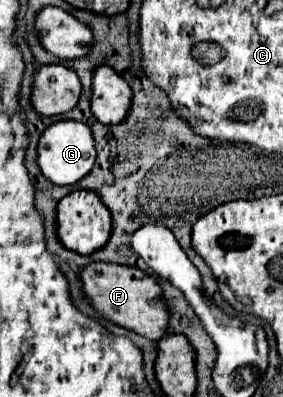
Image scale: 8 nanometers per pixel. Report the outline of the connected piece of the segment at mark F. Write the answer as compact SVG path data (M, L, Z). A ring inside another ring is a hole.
M94 262L82 268L80 282L82 282L82 292L92 304L92 308L98 314L102 314L106 320L118 326L124 326L128 330L134 330L136 334L146 336L148 340L160 340L166 334L168 310L162 298L162 290L152 276L146 278L146 272L132 266ZM146 290L148 290L148 296L146 296Z

